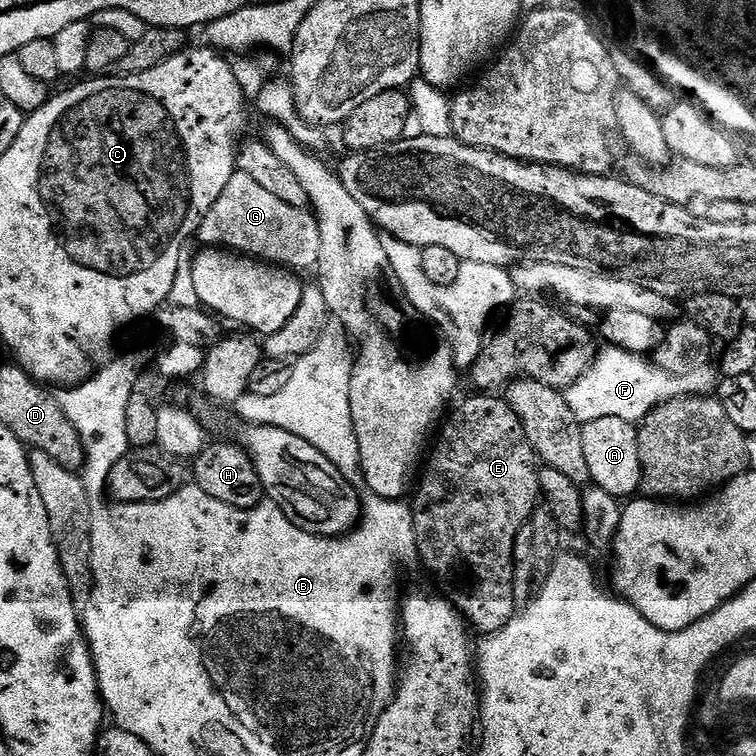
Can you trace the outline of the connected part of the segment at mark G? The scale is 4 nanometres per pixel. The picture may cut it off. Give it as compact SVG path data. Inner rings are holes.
M239 170L226 182L226 190L218 194L218 202L210 206L210 214L200 224L199 243L204 246L215 246L231 250L270 264L279 264L289 270L300 268L315 269L320 263L320 221L308 208L286 206L274 194L269 194L263 186L258 186L250 174L242 174Z

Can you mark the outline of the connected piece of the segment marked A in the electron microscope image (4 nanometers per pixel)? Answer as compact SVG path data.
M598 418L584 425L582 447L590 465L591 483L617 498L632 498L644 483L644 466L640 457L640 433L631 420Z

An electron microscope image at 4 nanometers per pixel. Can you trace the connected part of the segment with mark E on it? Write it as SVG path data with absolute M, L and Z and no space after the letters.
M475 394L469 400L464 400L460 405L457 403L451 409L450 415L443 421L439 429L440 441L436 444L436 449L427 457L428 469L423 469L422 475L418 480L418 487L415 489L416 500L414 499L414 530L416 531L416 551L418 553L419 563L424 563L428 567L428 572L434 579L440 583L439 591L443 593L446 599L460 611L460 615L473 629L476 628L480 634L497 632L502 630L512 621L513 616L517 615L518 605L514 596L514 570L515 570L515 539L518 538L518 532L522 530L524 524L531 521L534 513L537 511L538 501L541 499L540 494L540 468L538 467L538 457L535 450L530 446L526 438L526 430L522 430L522 422L518 414L508 405L507 399L501 398L496 394Z

